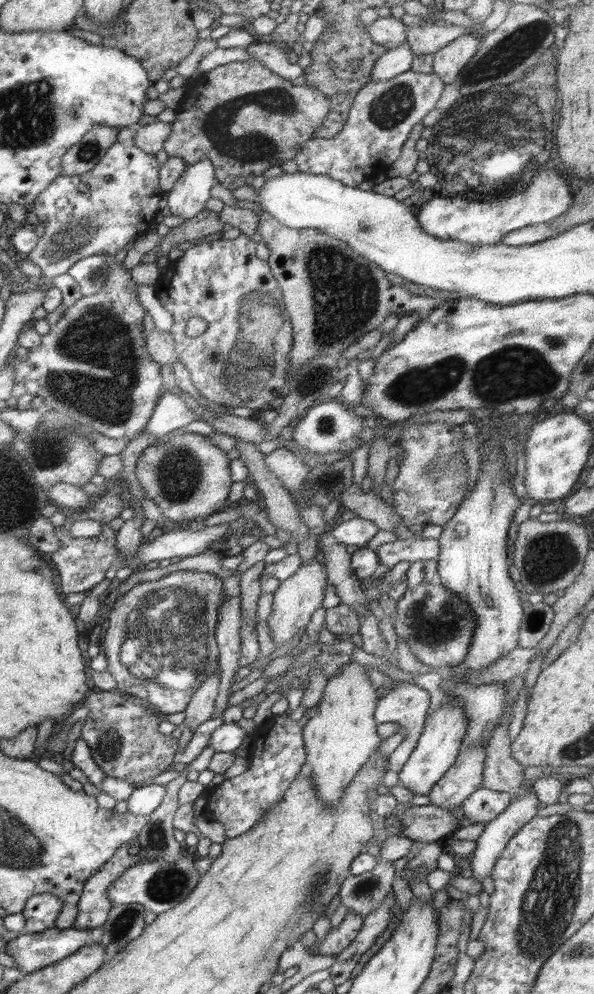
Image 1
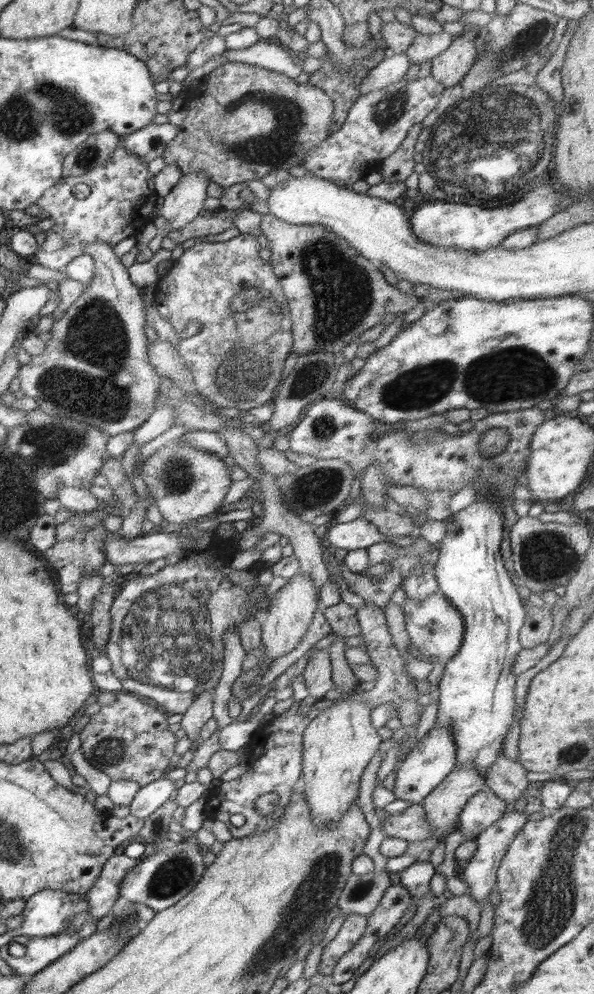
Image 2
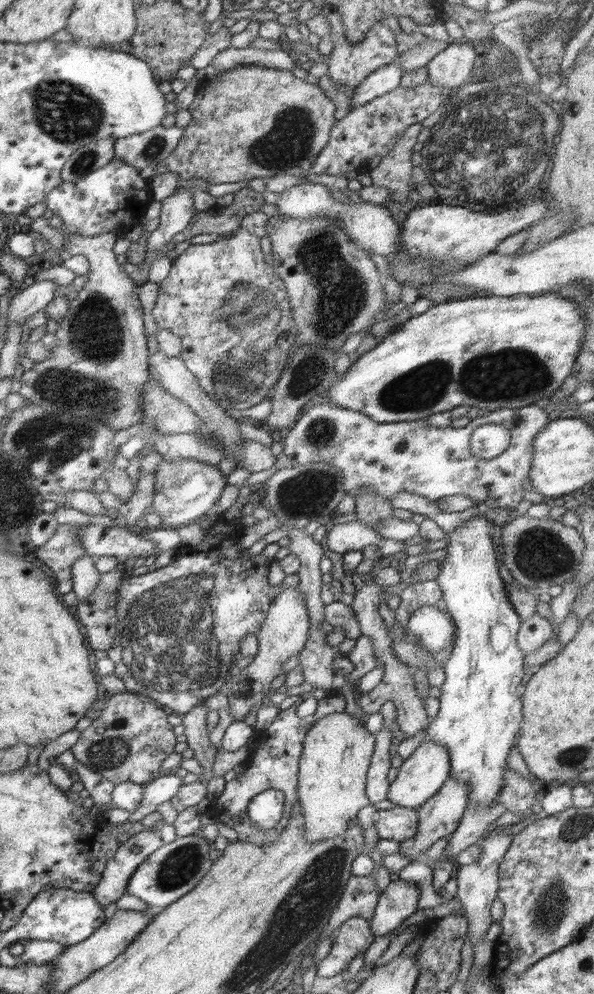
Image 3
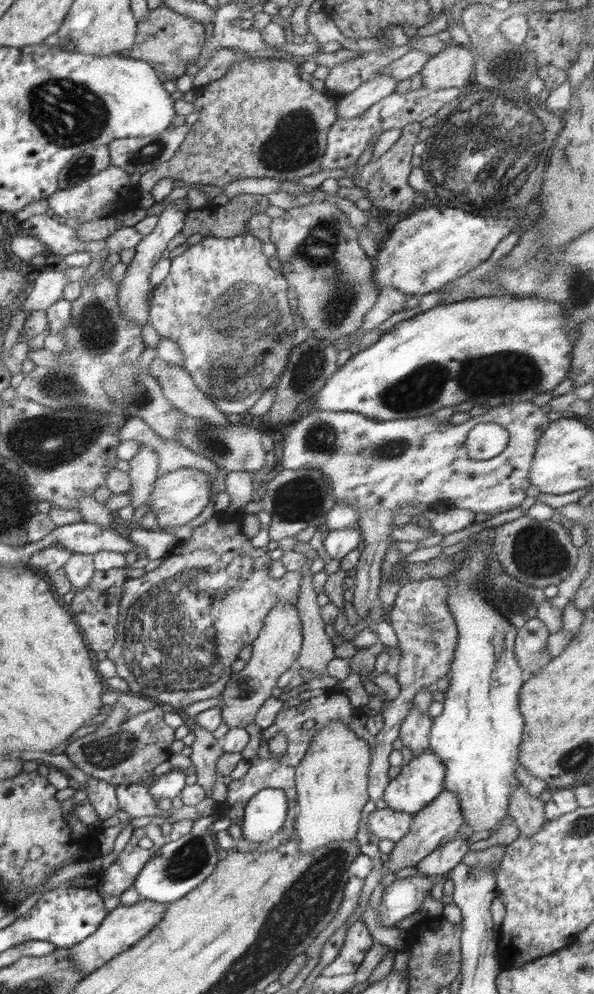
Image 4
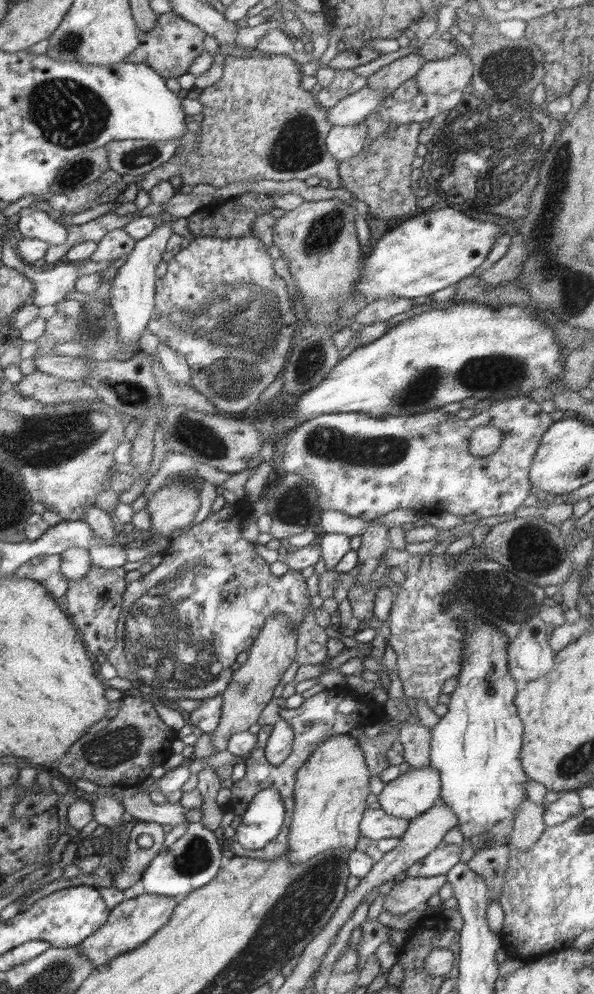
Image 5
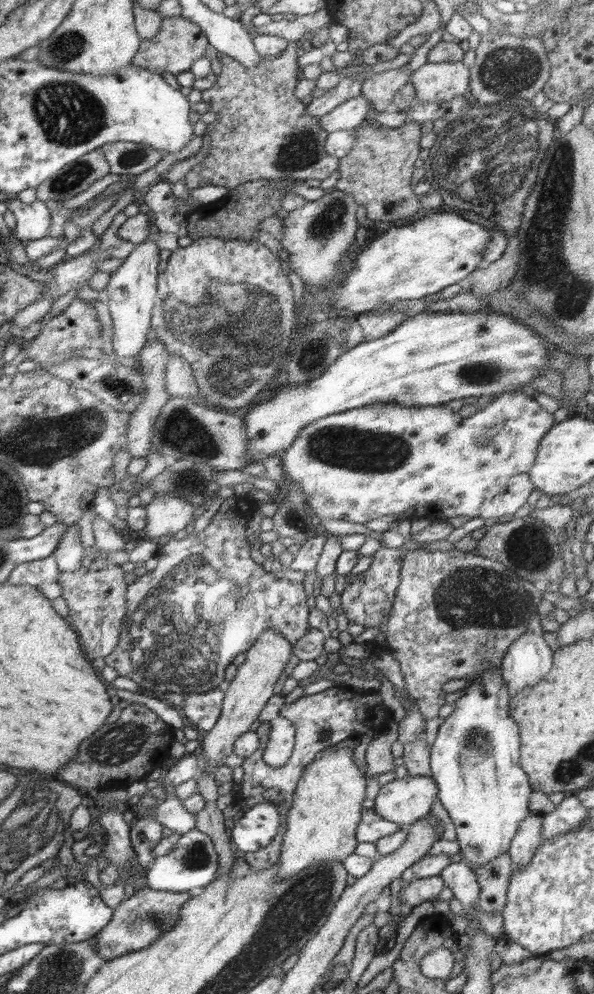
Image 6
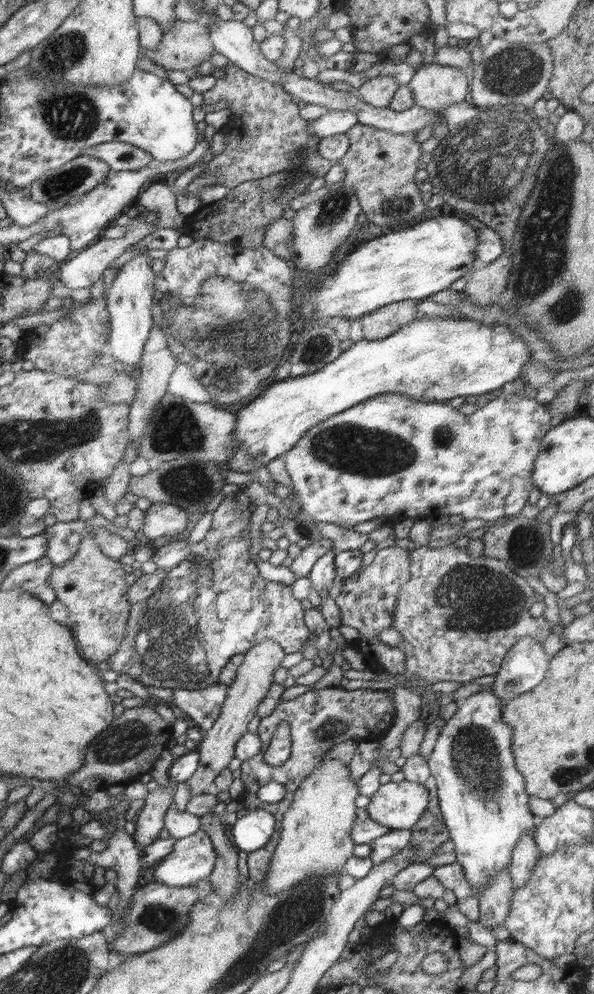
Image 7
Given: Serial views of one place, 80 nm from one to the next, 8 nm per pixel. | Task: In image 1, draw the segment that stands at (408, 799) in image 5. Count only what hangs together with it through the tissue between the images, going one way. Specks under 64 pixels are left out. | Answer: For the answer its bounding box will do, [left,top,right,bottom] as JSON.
[398,702,467,795]

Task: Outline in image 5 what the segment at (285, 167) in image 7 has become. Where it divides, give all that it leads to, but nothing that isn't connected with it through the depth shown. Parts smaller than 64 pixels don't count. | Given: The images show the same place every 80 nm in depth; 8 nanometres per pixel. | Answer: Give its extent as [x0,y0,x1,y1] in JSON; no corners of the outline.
[138,55,341,192]

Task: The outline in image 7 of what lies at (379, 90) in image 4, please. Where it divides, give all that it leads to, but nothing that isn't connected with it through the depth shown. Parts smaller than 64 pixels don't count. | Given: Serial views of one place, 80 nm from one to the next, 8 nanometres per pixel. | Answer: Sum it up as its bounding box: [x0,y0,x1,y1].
[308,110,359,139]

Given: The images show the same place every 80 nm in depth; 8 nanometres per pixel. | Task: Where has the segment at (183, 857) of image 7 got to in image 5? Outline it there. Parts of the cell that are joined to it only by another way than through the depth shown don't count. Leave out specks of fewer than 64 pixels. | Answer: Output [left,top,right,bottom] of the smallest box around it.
[141,821,224,898]

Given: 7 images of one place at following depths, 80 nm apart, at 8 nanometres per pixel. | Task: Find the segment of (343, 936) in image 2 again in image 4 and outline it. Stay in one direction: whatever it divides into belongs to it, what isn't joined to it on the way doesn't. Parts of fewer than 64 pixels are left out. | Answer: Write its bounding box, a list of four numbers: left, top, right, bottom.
[322,919,373,976]

